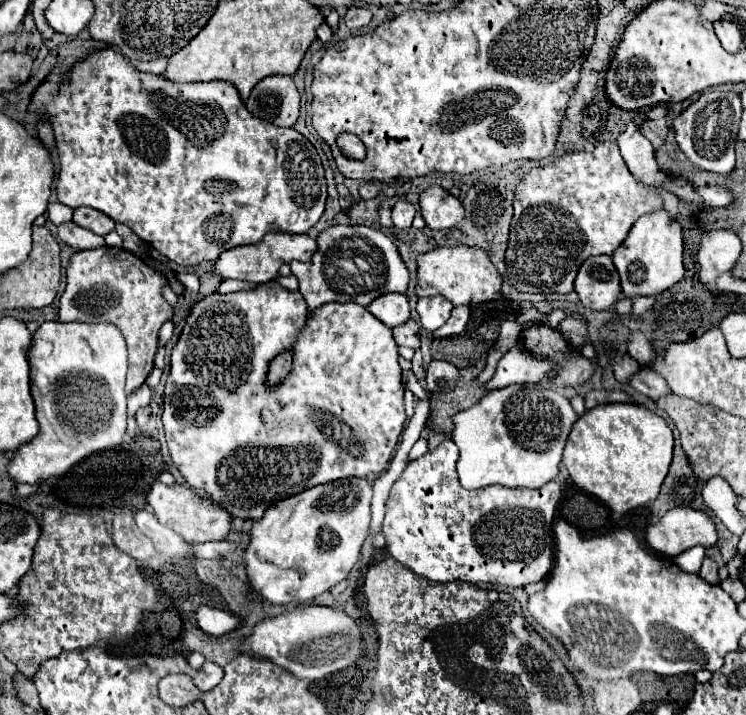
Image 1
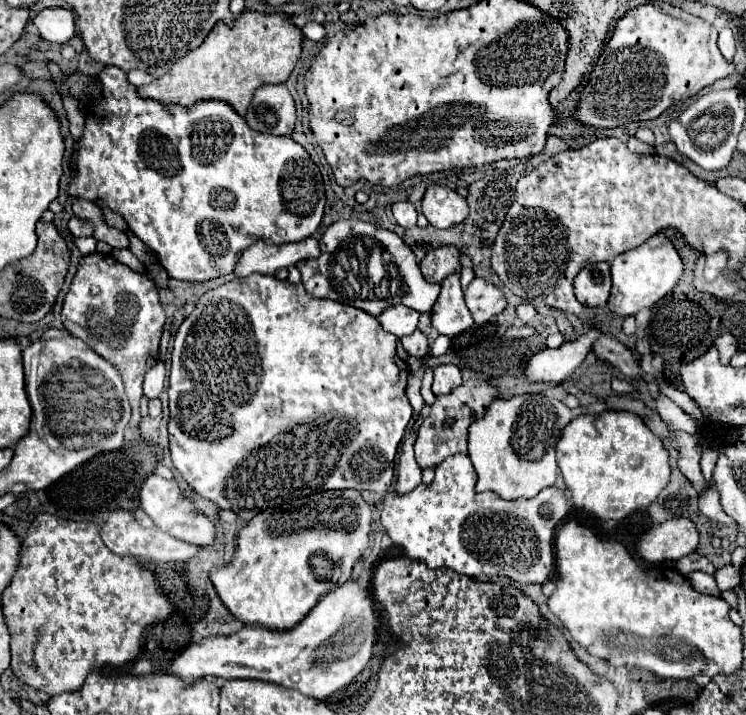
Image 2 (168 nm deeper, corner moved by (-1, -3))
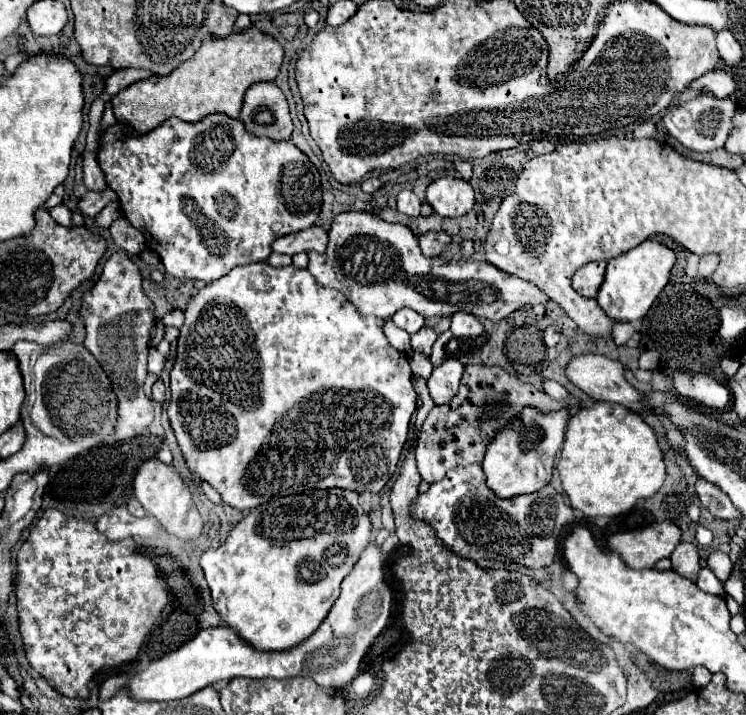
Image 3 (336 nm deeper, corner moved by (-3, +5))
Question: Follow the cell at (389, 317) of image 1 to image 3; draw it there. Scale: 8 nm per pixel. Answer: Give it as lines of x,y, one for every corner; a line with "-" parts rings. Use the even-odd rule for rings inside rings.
400,309
400,311
396,311
394,315
392,315
392,321
400,327
400,329
404,329
404,331
408,331
410,335
414,335
420,327
424,327
424,317
420,317
416,311
412,311
412,309

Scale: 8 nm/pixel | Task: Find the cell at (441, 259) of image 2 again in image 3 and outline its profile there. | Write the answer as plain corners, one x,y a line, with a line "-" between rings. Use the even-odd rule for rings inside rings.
428,231
428,233
420,235
418,241
420,241
420,249
424,251
426,257
438,257
442,253
442,249
446,247
446,243
450,243
450,235
444,231

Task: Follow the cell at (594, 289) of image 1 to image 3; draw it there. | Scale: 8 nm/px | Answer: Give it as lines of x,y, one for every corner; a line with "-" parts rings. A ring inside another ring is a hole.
592,261
582,265
572,277
572,289
576,289
576,293
588,299
594,299
604,281
604,271
606,271
606,261

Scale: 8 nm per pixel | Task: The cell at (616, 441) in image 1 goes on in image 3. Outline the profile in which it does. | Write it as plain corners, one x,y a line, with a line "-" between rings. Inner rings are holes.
594,403
568,421
558,473
570,505
588,517
622,515
636,501
652,497
666,479
664,455
652,427
616,403

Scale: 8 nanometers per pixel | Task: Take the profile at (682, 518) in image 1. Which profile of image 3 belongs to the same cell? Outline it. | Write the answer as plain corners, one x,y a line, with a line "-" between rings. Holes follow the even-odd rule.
654,523
644,529
614,533
608,537
608,547
632,569
654,567
656,561
670,557
680,543
682,531
674,523

